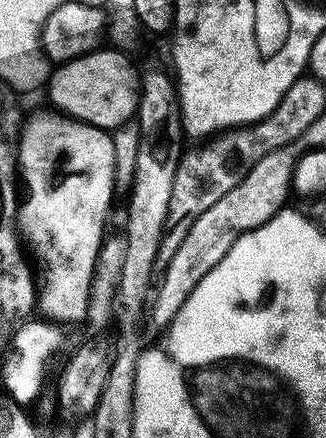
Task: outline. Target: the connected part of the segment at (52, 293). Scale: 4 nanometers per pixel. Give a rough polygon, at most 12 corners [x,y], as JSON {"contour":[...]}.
{"contour":[[57,111],[21,126],[16,225],[37,312],[85,322],[113,139]]}

